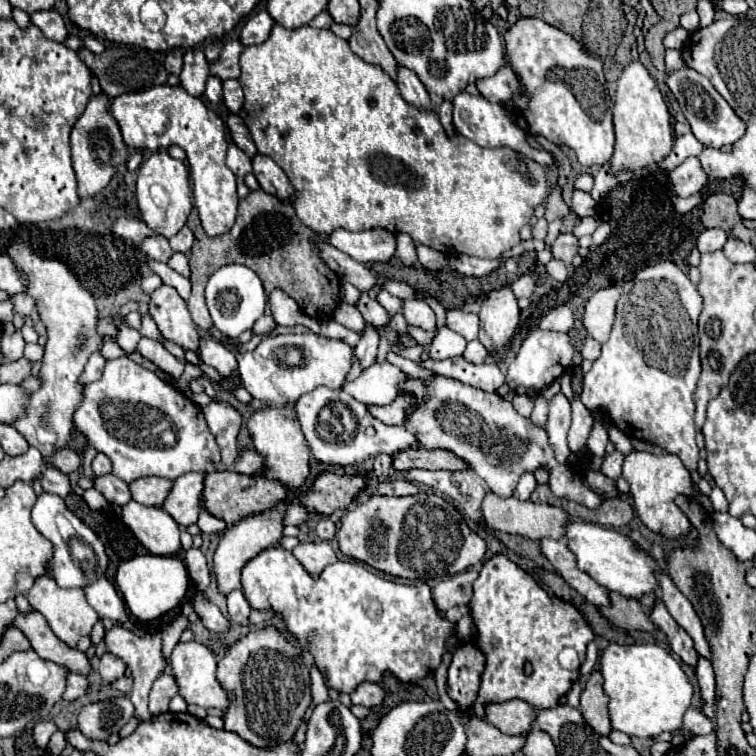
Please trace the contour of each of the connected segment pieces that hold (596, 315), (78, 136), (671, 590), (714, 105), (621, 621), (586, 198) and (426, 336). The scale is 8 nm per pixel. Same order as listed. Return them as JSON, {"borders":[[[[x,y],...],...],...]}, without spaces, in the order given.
{"borders":[[[[609,286],[604,290],[598,290],[590,296],[590,300],[586,302],[586,312],[584,312],[584,328],[586,332],[598,340],[600,344],[608,340],[610,330],[612,330],[612,322],[614,322],[614,310],[616,310],[616,302],[620,298],[620,292],[617,286]]],[[[92,96],[84,114],[76,120],[70,136],[70,146],[72,146],[72,166],[76,172],[78,180],[78,196],[80,198],[90,198],[98,192],[102,192],[112,176],[116,174],[116,166],[126,160],[126,146],[122,142],[120,128],[116,120],[108,114],[108,96]]],[[[658,574],[658,582],[660,582],[660,590],[662,590],[662,602],[666,604],[670,616],[688,632],[688,636],[694,640],[694,646],[696,646],[696,652],[710,660],[712,658],[712,652],[710,652],[710,646],[704,638],[704,628],[702,628],[702,622],[696,614],[696,610],[692,608],[692,604],[688,602],[688,598],[676,588],[676,584],[670,580],[668,574]]],[[[684,66],[680,70],[674,70],[666,76],[666,86],[670,88],[670,92],[676,96],[680,110],[684,112],[686,120],[692,126],[694,136],[704,144],[704,146],[712,146],[712,148],[720,148],[724,144],[734,144],[738,138],[742,138],[746,126],[744,122],[734,114],[734,110],[726,104],[726,100],[714,90],[714,86],[710,84],[710,80],[702,74],[698,74],[696,70]]],[[[610,592],[610,600],[612,604],[608,608],[600,608],[600,612],[610,620],[614,628],[644,632],[656,630],[656,624],[650,620],[650,612],[654,608],[654,602],[650,604],[650,600],[658,600],[656,594],[646,594],[642,600],[634,600],[618,592]]],[[[574,190],[572,210],[574,210],[580,218],[584,218],[584,216],[594,216],[594,214],[596,214],[596,200],[594,200],[588,192]]],[[[408,324],[408,334],[418,342],[418,344],[430,344],[430,340],[432,340],[432,336],[434,336],[434,332],[424,332],[422,328],[418,328],[418,326],[412,326],[412,324]]]]}

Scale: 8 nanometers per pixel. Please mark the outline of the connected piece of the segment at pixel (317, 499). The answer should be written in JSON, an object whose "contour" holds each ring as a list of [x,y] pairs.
{"contour":[[[324,472],[314,482],[312,488],[306,492],[304,504],[310,512],[320,514],[334,514],[336,510],[346,510],[354,496],[368,486],[368,474],[332,474]]]}

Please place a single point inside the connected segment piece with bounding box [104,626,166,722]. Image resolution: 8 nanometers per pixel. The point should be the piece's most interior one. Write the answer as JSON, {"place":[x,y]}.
{"place":[144,655]}

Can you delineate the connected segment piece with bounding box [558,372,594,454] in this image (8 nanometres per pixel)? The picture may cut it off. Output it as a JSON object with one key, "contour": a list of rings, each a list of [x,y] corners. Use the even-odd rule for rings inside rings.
{"contour":[[[568,372],[562,374],[562,378],[558,382],[560,382],[560,388],[562,388],[564,396],[568,396],[568,400],[572,404],[572,426],[570,426],[570,432],[568,432],[568,444],[570,444],[572,454],[578,454],[586,446],[586,440],[588,440],[590,430],[594,426],[594,418],[592,418],[590,410],[582,404],[580,396],[574,392],[570,374]]]}

